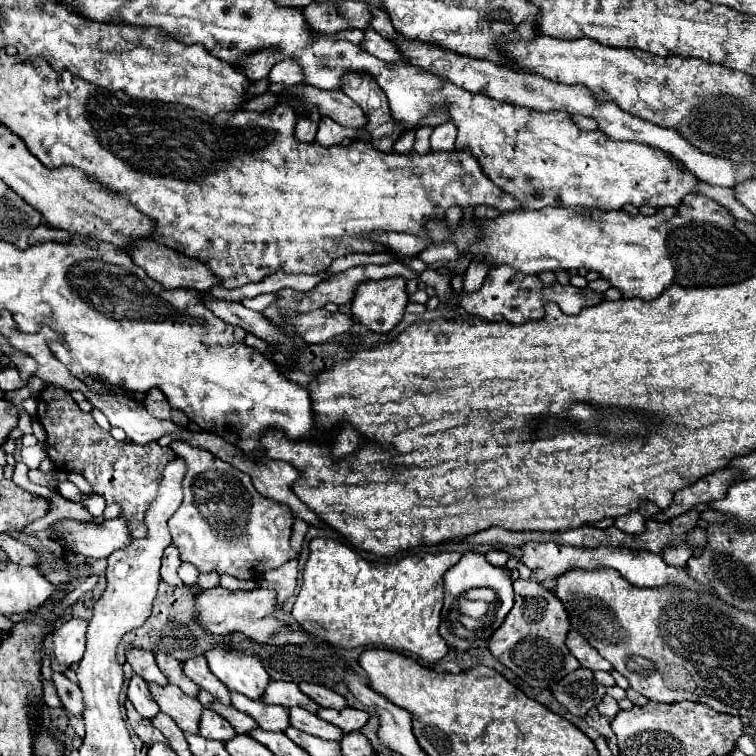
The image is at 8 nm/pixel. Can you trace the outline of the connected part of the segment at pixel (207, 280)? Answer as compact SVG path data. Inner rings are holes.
M138 241L138 247L130 245L128 251L130 251L132 261L166 289L196 289L200 293L206 293L212 287L220 285L220 279L202 261L198 261L194 257L186 257L186 255L182 255L166 245L160 245L156 241Z

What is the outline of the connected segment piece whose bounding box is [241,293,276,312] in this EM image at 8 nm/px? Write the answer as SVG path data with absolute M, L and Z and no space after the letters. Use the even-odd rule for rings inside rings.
M274 293L262 294L254 298L246 298L241 301L242 305L254 311L261 312L276 299Z

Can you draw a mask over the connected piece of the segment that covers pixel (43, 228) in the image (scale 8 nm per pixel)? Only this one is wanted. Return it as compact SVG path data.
M40 223L32 233L30 233L30 245L34 243L40 243L40 241L60 241L60 243L66 243L70 241L70 235L62 229L52 229L50 225L46 223Z

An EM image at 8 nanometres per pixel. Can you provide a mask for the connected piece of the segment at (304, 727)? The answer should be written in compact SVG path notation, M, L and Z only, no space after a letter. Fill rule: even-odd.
M290 709L290 721L296 729L320 737L320 739L332 739L332 741L340 741L344 737L344 731L338 729L332 723L322 721L320 717L316 717L314 713L308 713L306 709Z

